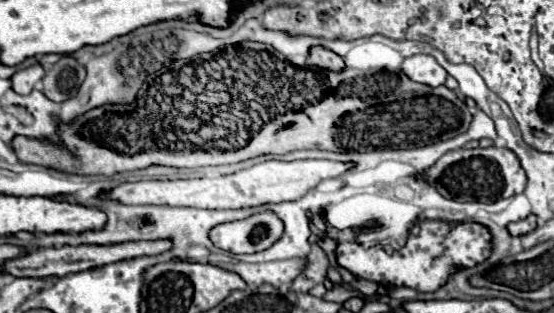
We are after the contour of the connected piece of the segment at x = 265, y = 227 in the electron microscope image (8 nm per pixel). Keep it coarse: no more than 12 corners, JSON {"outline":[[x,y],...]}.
{"outline":[[272,210],[210,230],[216,248],[238,254],[268,250],[284,234]]}

